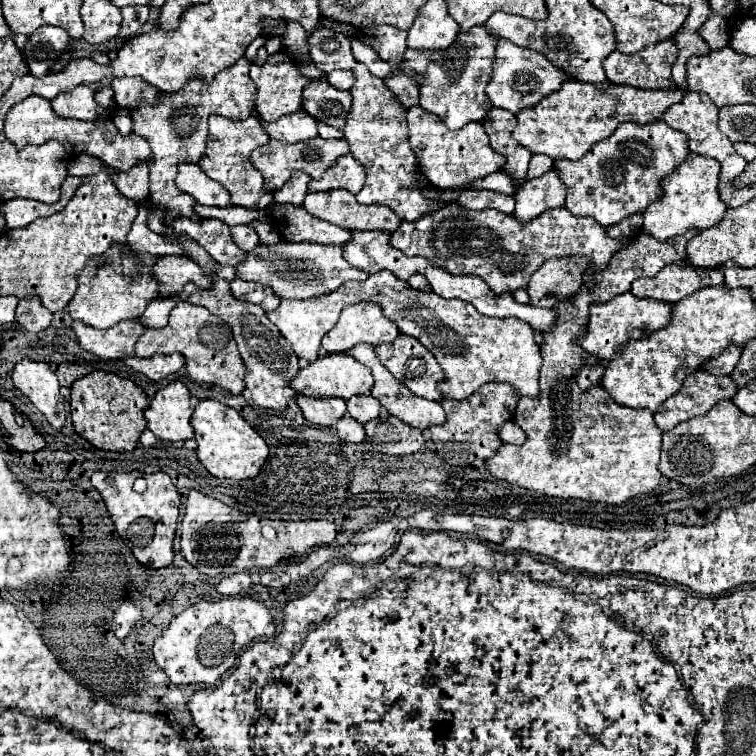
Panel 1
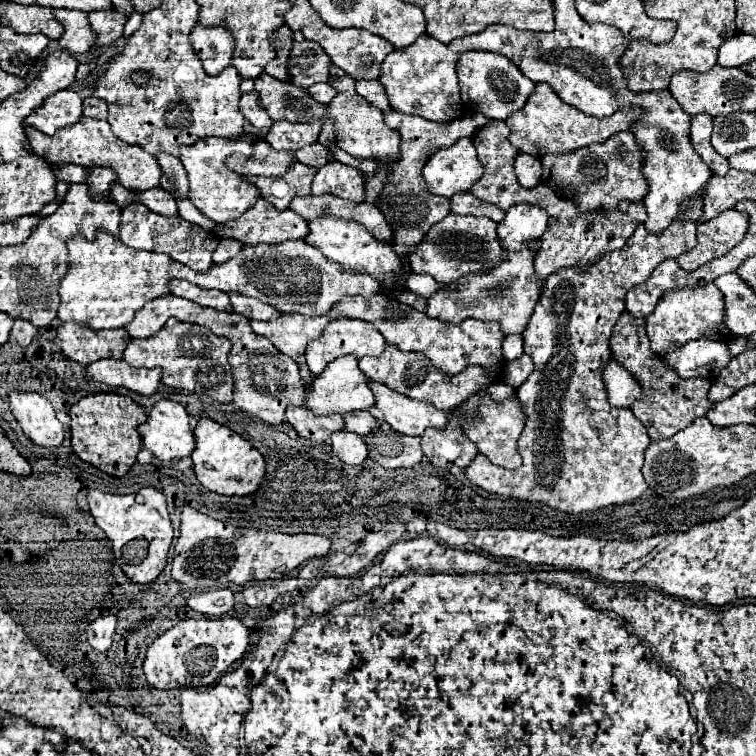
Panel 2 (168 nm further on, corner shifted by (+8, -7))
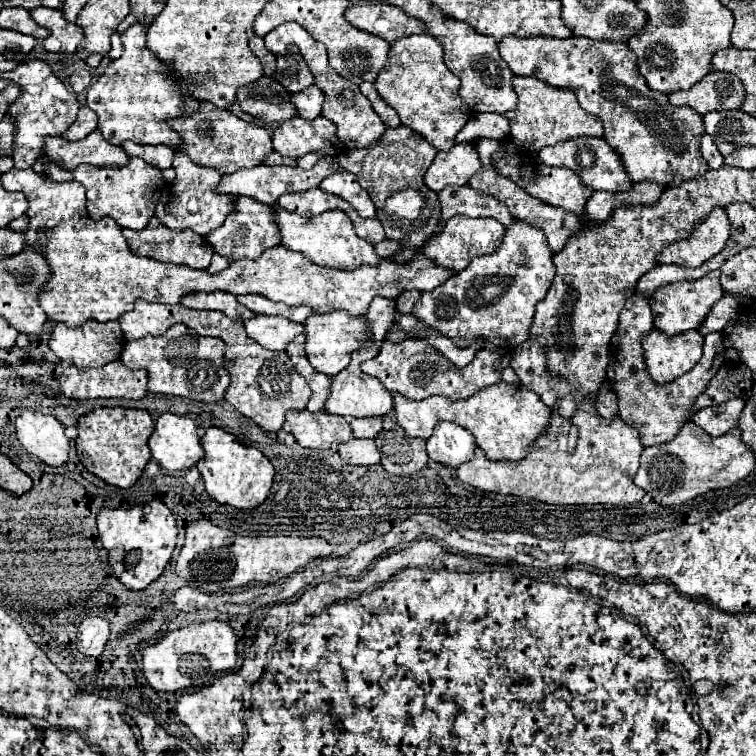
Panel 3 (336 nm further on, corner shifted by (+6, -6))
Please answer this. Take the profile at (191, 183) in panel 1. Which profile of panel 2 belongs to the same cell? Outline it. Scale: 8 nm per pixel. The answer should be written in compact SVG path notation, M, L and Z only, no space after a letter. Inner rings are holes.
M157 153L157 163L163 169L163 173L169 175L177 183L181 197L185 197L189 185L187 185L187 179L185 179L185 169L181 167L181 161L177 157L169 155L169 153Z

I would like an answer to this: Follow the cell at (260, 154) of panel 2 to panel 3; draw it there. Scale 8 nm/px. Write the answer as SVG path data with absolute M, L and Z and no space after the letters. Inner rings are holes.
M205 102L201 110L195 112L193 116L175 118L169 124L181 134L185 142L179 150L189 154L193 162L217 168L221 174L233 174L241 168L253 168L257 164L263 164L267 154L271 154L271 136L265 128L245 122L235 114L231 114L229 110L211 106L211 102Z

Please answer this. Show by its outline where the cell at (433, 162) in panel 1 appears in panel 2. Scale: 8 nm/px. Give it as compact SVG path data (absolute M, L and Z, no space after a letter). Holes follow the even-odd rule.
M461 139L461 141L457 141L457 145L437 151L437 155L433 155L423 167L423 179L429 187L429 191L433 195L441 195L441 197L449 197L457 191L469 191L471 183L481 175L483 175L483 167L477 159L475 145L471 139Z

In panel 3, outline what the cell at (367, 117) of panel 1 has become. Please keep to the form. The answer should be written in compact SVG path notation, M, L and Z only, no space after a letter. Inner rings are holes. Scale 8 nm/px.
M285 22L283 26L277 26L275 30L271 30L271 34L265 36L265 46L273 52L273 54L285 54L285 48L289 44L295 44L303 58L307 60L313 76L315 76L315 84L325 92L325 104L323 104L323 110L321 114L325 118L329 118L335 126L337 126L337 138L349 148L349 150L355 150L355 148L367 148L369 144L377 142L383 132L385 132L385 124L383 120L373 112L371 108L371 102L359 92L359 88L353 84L353 82L347 82L341 74L335 74L335 70L331 70L331 64L327 62L327 52L325 52L325 46L319 44L317 40L313 40L307 30L303 30L299 24L295 22Z

